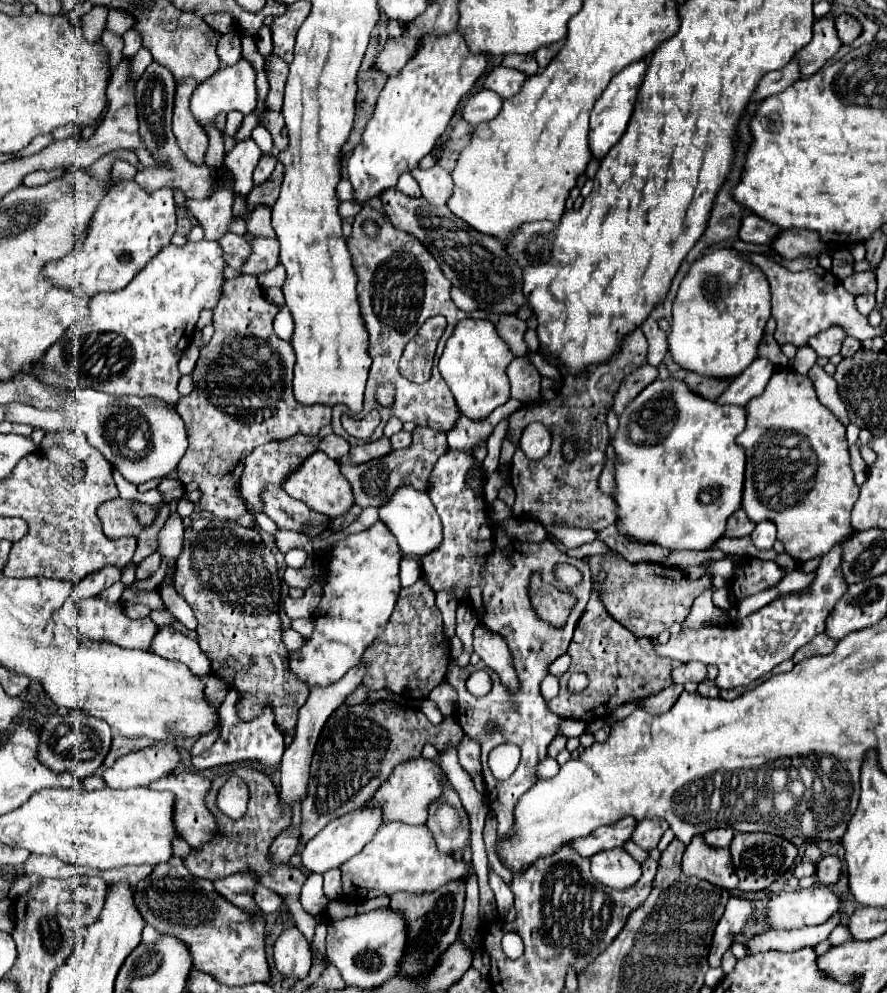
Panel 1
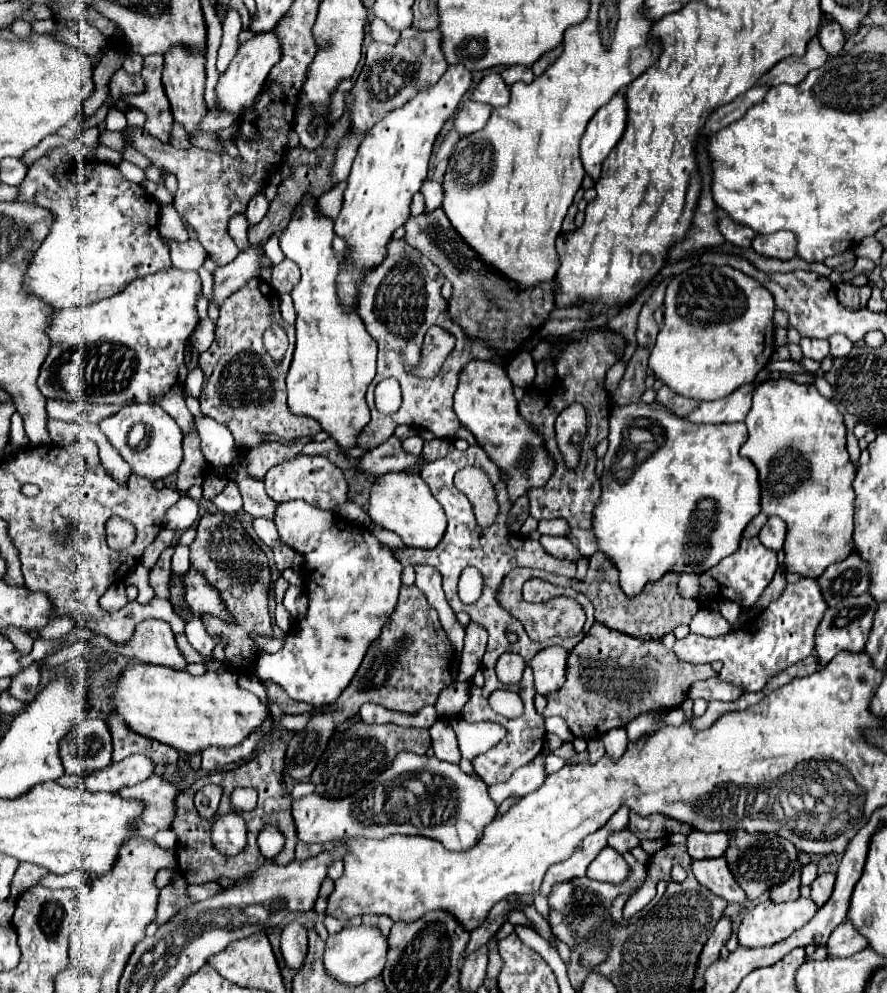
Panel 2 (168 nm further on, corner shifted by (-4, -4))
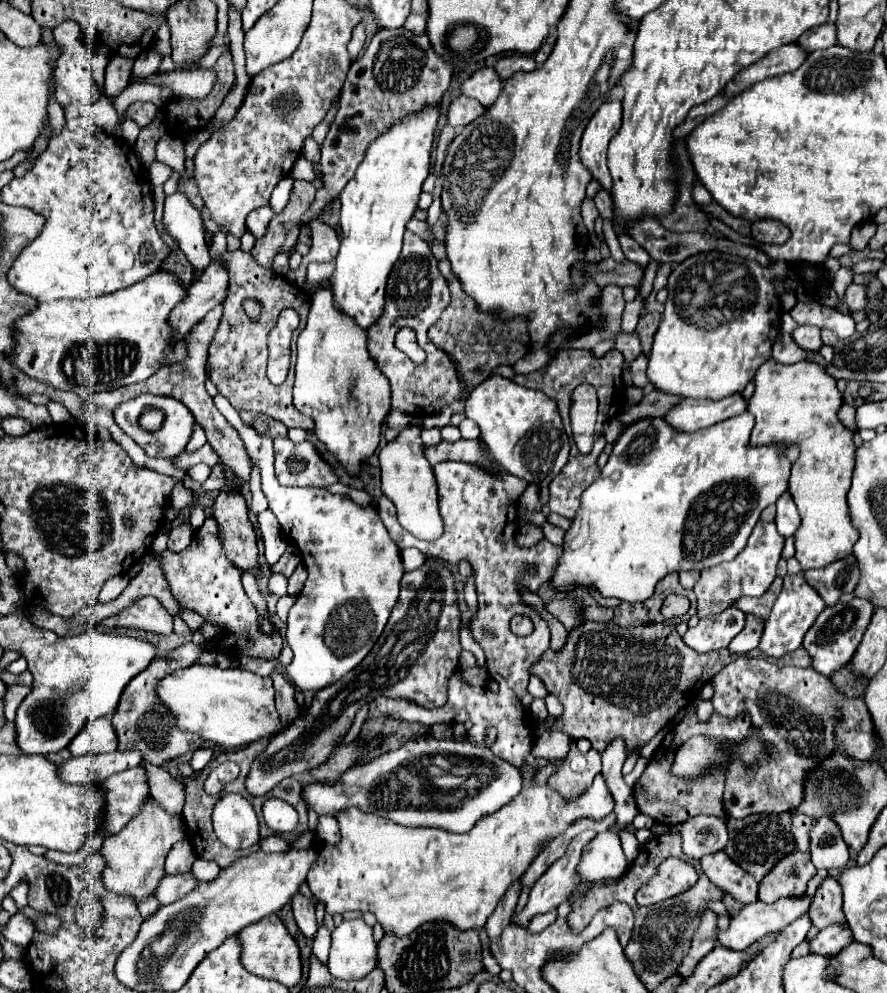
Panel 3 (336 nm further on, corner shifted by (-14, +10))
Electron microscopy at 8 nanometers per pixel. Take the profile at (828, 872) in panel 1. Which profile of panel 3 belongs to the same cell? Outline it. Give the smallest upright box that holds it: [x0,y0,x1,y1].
[808,876,844,930]

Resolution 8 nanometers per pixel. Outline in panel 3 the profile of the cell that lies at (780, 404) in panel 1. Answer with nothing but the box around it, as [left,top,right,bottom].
[748,360,858,570]

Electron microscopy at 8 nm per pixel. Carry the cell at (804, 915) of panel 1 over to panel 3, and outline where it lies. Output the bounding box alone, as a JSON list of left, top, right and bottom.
[718,896,810,950]

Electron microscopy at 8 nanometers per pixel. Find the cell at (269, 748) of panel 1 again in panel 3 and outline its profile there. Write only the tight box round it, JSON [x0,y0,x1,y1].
[190,746,214,772]

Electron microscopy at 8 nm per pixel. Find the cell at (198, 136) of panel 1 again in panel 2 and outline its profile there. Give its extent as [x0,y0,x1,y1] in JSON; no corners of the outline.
[162,46,206,132]

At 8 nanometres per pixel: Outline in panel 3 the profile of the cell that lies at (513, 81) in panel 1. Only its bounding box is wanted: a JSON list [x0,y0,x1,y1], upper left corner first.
[462,68,502,108]

